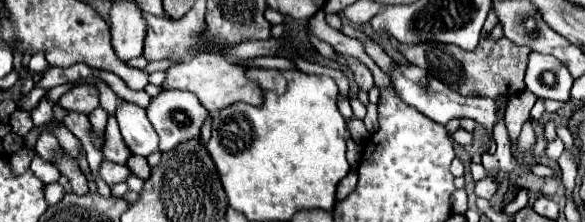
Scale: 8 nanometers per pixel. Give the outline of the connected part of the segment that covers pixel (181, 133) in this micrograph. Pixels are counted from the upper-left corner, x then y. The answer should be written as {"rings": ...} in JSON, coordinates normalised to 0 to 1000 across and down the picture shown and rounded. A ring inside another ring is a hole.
{"rings":[[[277,405],[250,486],[253,541],[274,613],[274,676],[294,676],[301,649],[335,622],[356,523],[338,441],[315,405]]]}

